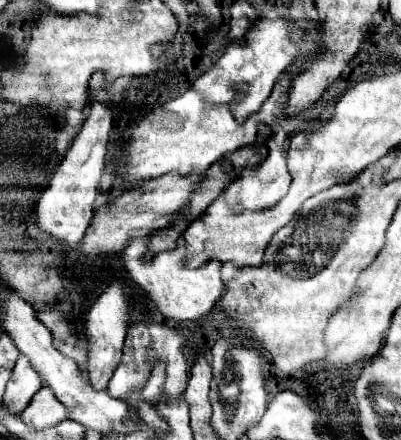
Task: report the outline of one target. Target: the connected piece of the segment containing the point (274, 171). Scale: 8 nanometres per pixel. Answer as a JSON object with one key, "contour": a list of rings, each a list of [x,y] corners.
{"contour":[[[266,143],[266,147],[268,147],[268,157],[256,169],[244,169],[244,173],[236,181],[232,181],[232,185],[228,185],[228,189],[224,191],[224,199],[232,209],[236,205],[248,211],[270,209],[286,195],[288,185],[290,185],[290,173],[286,169],[286,155],[280,151],[276,143]]]}

